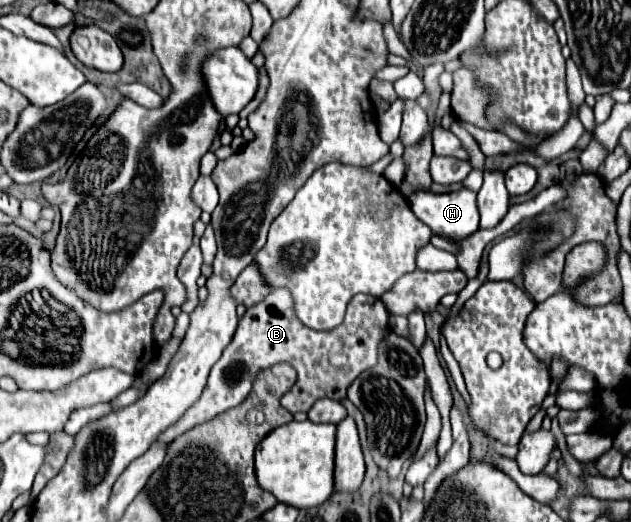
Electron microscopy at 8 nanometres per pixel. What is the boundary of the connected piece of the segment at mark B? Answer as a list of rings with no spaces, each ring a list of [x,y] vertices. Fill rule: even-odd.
[[[277,289],[271,291],[261,303],[247,309],[241,317],[235,337],[229,347],[223,351],[221,359],[213,365],[209,373],[207,387],[199,401],[195,401],[179,421],[167,427],[159,437],[157,445],[167,445],[175,437],[193,429],[199,423],[205,423],[219,413],[239,405],[251,391],[251,383],[259,369],[271,367],[275,363],[287,361],[297,371],[297,383],[281,397],[281,405],[291,411],[307,411],[317,399],[329,397],[341,401],[347,395],[347,387],[355,381],[359,373],[373,367],[377,363],[377,343],[385,331],[389,331],[389,313],[381,299],[373,301],[373,295],[355,295],[345,311],[345,321],[331,331],[315,331],[305,327],[293,311],[293,299],[289,299],[289,291]]]

